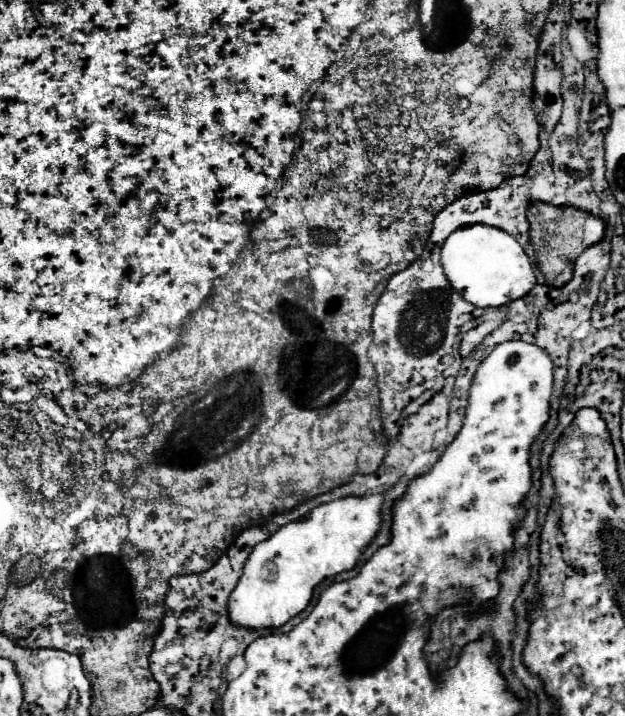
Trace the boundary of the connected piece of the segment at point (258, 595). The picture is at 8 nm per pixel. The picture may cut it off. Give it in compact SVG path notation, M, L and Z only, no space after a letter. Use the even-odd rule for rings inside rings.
M382 494L364 498L340 498L316 506L304 520L286 524L268 540L260 542L246 560L238 586L228 600L228 618L238 628L280 628L300 614L312 590L324 580L354 568L366 544L380 526Z

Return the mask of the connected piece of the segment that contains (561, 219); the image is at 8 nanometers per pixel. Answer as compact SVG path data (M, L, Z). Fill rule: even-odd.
M532 204L528 212L530 222L530 244L538 258L538 268L546 278L556 278L566 264L574 262L576 256L584 250L582 244L582 226L588 218L586 212L576 208L558 208L550 204Z

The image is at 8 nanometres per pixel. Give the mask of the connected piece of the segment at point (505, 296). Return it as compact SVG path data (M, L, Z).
M472 224L454 230L442 246L442 266L452 288L478 308L510 304L526 296L536 284L530 258L516 238L486 224Z

